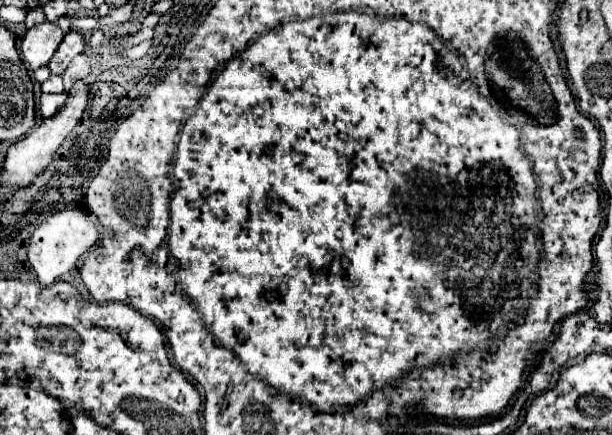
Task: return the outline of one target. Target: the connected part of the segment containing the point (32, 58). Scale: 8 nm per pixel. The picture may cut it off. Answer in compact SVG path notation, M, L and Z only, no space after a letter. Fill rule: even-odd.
M44 21L34 27L30 27L22 39L22 57L28 63L30 69L40 69L48 65L54 51L62 43L64 31L58 23Z

